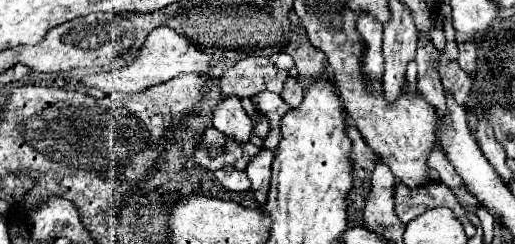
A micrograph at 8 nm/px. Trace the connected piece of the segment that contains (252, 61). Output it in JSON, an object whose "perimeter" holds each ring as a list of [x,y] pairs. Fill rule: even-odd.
{"perimeter":[[[257,56],[257,58],[243,58],[235,66],[231,66],[217,82],[221,86],[223,96],[255,96],[263,90],[281,92],[283,84],[287,80],[287,72],[275,70],[269,58]]]}

